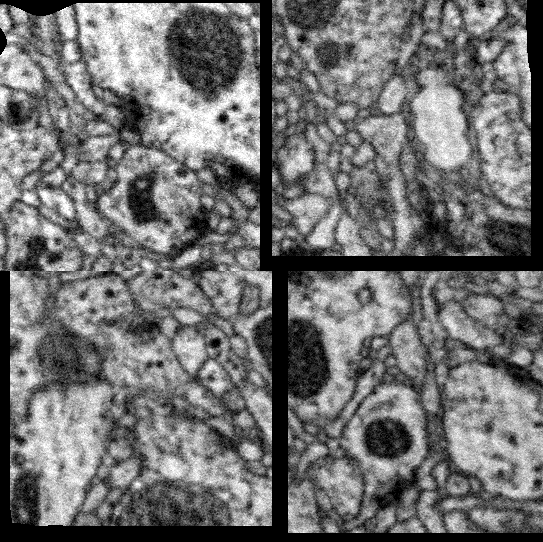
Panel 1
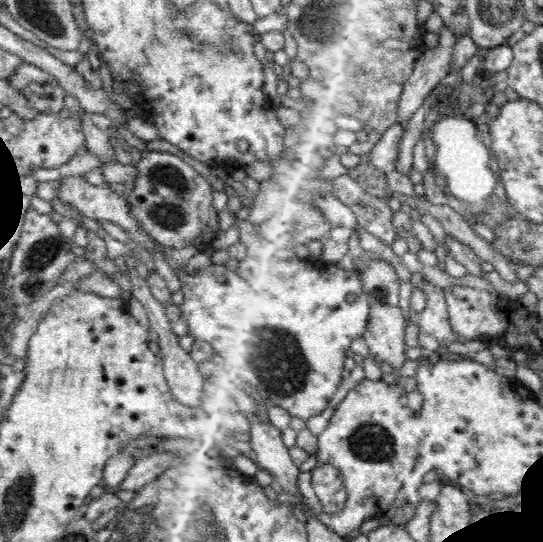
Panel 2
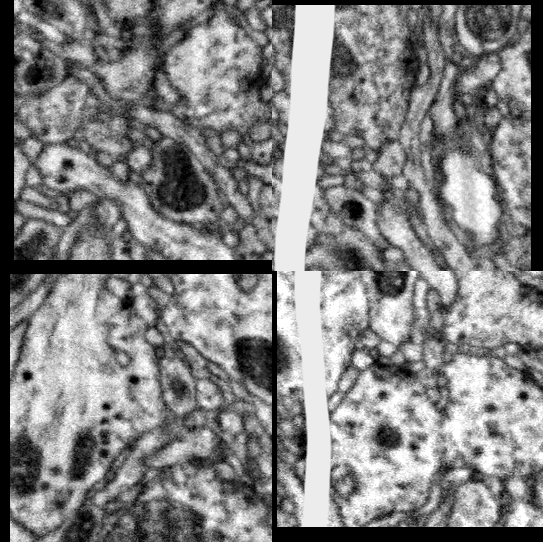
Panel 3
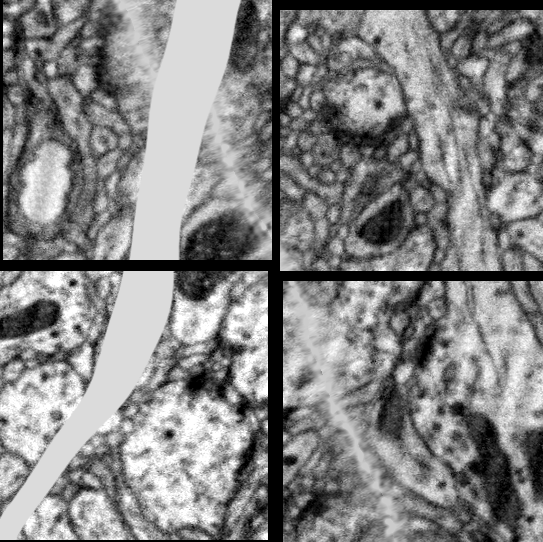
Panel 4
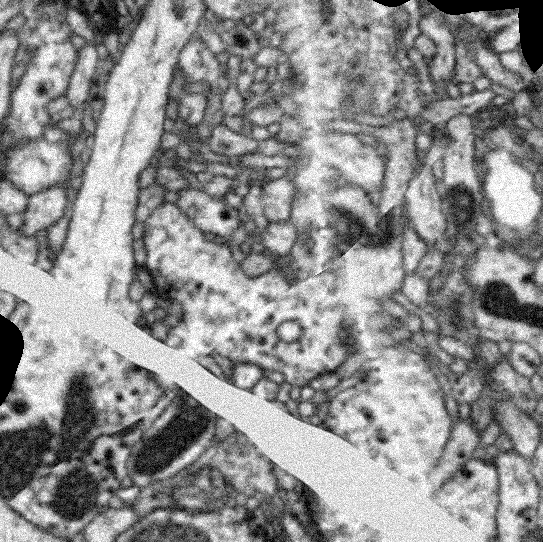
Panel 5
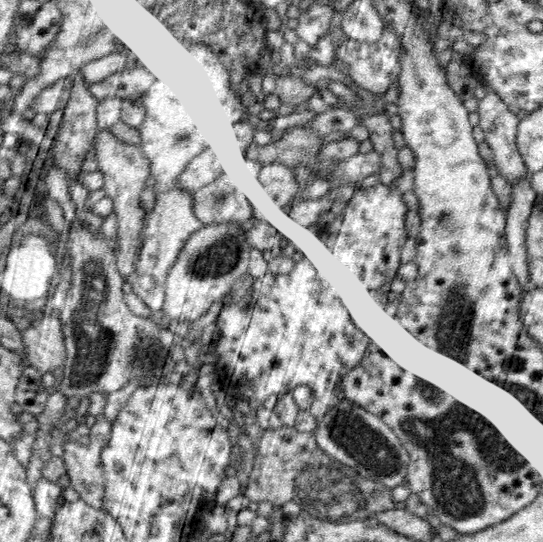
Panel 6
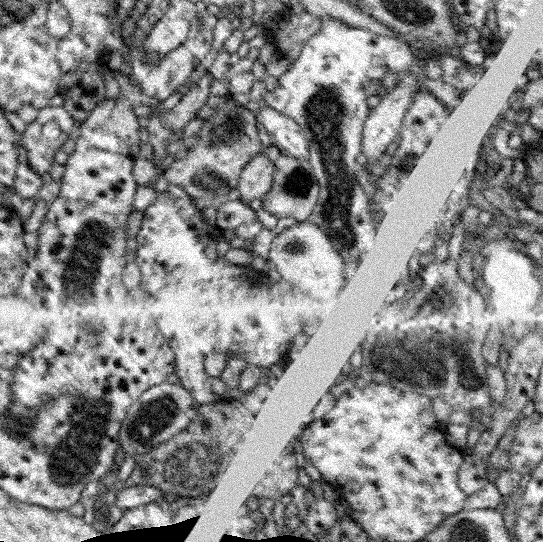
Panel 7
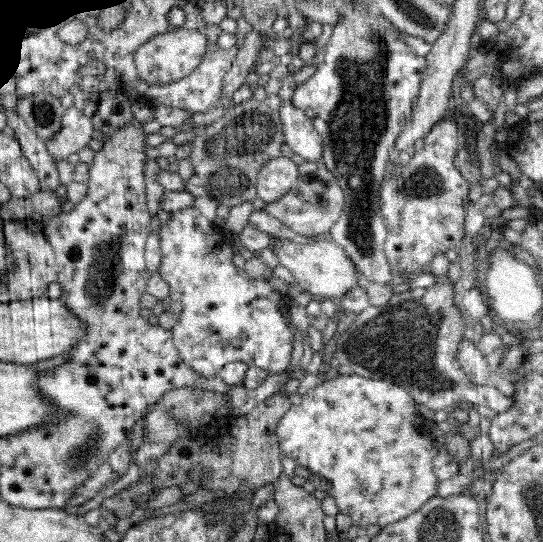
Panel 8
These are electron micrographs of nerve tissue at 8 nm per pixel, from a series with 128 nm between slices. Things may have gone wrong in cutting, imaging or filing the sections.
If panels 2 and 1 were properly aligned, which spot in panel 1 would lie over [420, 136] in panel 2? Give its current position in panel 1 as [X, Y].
[406, 126]

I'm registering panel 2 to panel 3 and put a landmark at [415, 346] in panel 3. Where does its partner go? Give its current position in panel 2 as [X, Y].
[402, 354]

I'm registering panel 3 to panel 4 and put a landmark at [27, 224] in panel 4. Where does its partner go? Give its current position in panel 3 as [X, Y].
[500, 254]

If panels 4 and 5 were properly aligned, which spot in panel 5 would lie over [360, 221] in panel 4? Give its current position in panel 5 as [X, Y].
[214, 202]

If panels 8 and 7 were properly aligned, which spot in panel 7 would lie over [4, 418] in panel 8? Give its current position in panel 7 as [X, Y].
[2, 412]

